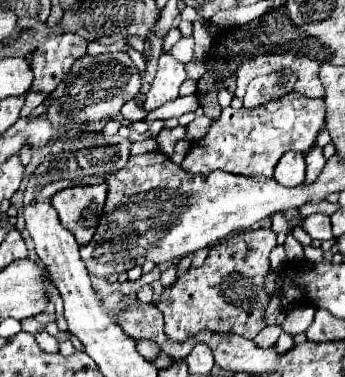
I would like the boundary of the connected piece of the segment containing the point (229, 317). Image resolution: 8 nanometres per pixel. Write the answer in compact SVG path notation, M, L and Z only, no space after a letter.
M248 229L214 245L204 265L190 267L176 283L178 265L170 265L162 271L160 281L166 289L160 293L156 307L164 315L166 335L174 341L184 341L190 335L208 329L216 333L232 331L252 339L264 327L262 317L270 299L264 293L262 283L270 271L268 255L274 245L276 235L270 229Z

